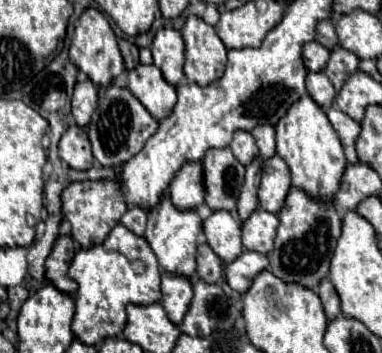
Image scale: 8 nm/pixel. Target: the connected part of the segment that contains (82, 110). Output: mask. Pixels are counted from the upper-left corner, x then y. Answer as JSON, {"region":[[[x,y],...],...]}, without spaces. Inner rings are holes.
{"region":[[[89,80],[77,82],[71,106],[73,106],[75,122],[79,126],[87,126],[93,110],[97,108],[97,88],[93,86],[93,82],[89,82]]]}

